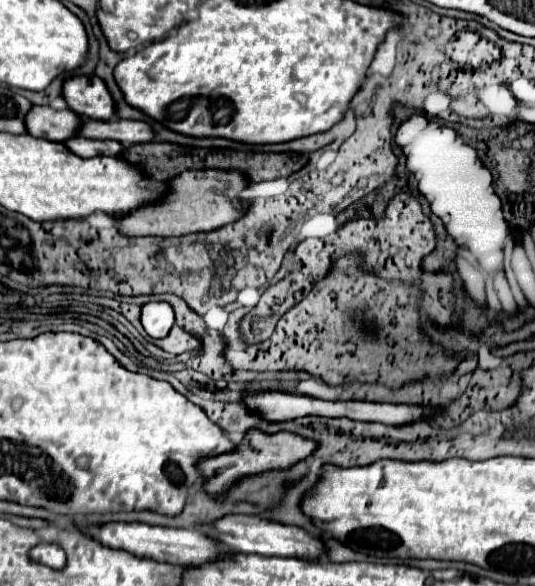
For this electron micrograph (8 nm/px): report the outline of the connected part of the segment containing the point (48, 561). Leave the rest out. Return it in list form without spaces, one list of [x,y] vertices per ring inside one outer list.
[[[39,544],[31,550],[33,560],[51,566],[51,568],[63,568],[65,566],[65,552],[57,544]]]

